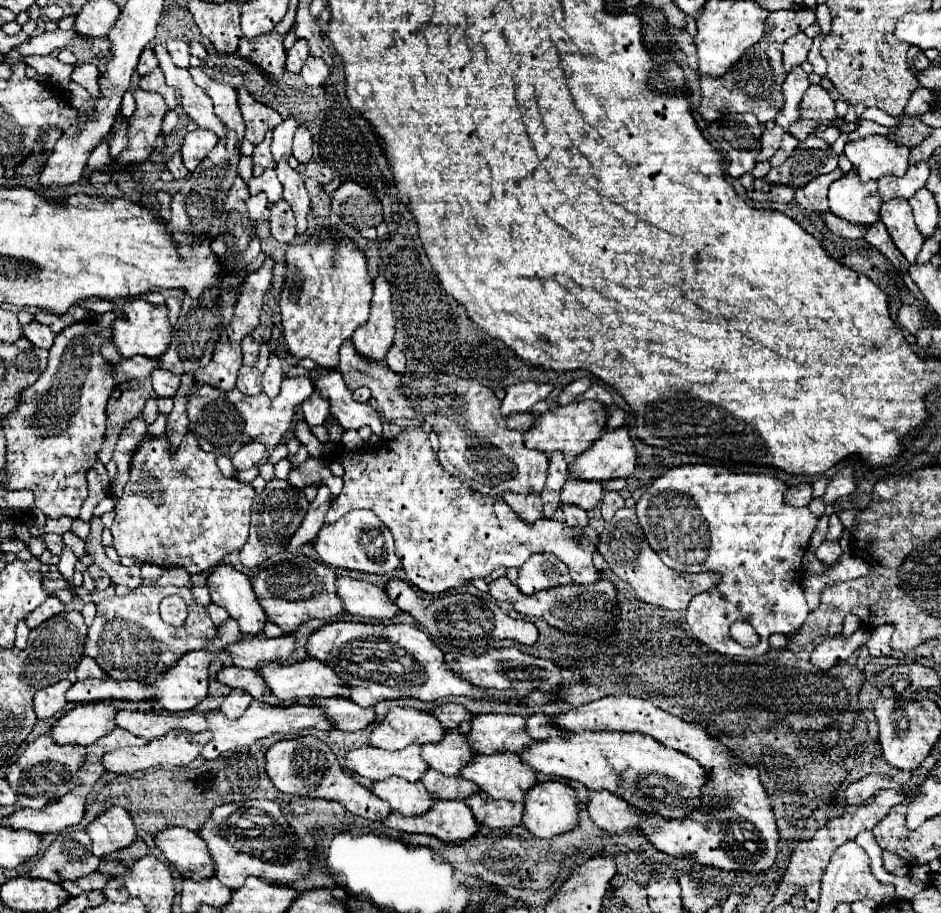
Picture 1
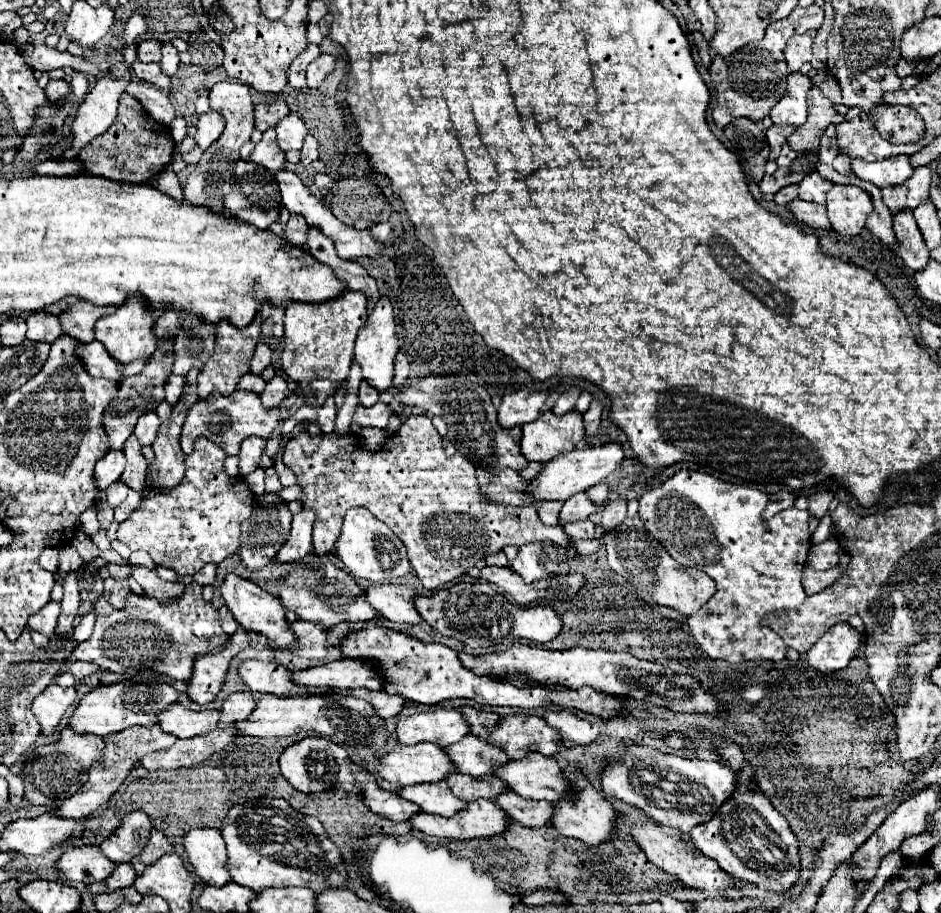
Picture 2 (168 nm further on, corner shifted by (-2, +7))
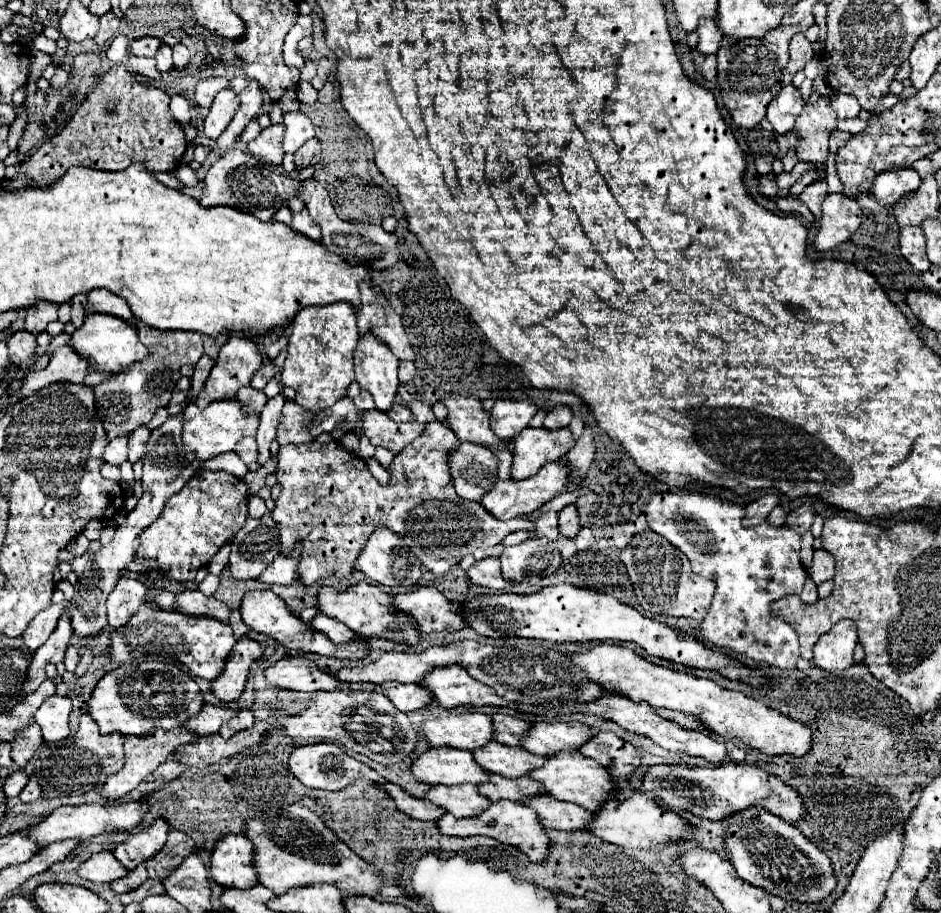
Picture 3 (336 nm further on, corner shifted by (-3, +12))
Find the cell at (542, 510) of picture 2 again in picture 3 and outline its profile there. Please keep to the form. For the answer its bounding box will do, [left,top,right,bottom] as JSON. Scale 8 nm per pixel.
[536,511,558,539]

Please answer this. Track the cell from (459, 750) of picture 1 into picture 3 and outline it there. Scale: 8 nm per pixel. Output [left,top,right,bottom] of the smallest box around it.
[472,741,544,779]

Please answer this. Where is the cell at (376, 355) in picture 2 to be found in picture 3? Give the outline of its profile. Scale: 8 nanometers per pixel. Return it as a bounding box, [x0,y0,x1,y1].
[354,331,398,411]

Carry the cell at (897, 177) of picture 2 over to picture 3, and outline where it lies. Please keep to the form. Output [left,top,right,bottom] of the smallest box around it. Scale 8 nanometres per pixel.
[872,167,920,205]

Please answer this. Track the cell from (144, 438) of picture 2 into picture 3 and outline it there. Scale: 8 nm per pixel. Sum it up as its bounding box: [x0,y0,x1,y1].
[128,425,150,461]

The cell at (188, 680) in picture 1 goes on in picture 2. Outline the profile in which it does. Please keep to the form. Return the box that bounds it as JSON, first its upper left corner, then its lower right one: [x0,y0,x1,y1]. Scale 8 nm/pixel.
[187,652,231,704]

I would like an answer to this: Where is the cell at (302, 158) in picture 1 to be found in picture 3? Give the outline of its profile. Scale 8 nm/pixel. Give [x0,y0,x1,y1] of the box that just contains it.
[294,137,320,169]

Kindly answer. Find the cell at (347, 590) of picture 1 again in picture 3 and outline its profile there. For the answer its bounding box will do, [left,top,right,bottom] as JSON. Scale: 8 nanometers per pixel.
[394,587,466,631]

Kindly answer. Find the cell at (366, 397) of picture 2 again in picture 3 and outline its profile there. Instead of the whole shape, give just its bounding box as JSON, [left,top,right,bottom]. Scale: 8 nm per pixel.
[354,389,374,411]

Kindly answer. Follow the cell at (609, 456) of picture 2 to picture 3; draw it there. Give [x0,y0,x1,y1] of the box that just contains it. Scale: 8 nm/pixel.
[480,459,572,519]

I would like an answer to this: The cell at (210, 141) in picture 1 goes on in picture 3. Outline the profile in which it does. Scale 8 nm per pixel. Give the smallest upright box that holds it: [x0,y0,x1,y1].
[204,89,238,139]

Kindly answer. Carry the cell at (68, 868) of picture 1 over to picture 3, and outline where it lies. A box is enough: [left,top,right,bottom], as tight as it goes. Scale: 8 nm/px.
[78,851,128,883]

